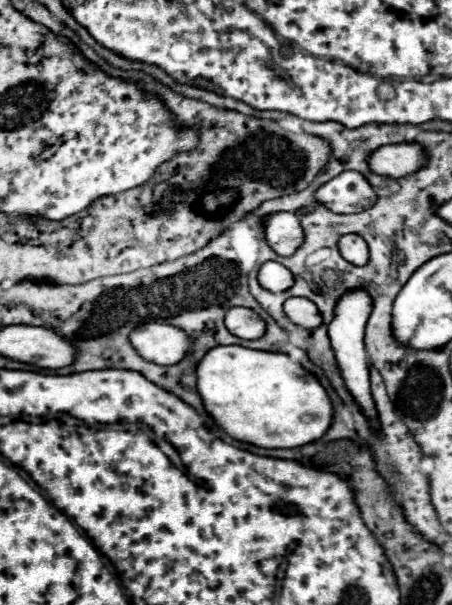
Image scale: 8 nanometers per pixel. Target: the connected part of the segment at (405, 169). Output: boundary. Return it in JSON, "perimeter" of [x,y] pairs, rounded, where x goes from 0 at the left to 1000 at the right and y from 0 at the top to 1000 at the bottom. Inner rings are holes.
{"perimeter":[[[920,235],[841,241],[836,248],[819,251],[814,261],[814,274],[827,288],[863,294],[889,294],[898,288],[912,288],[938,271],[942,271],[938,248]]]}

